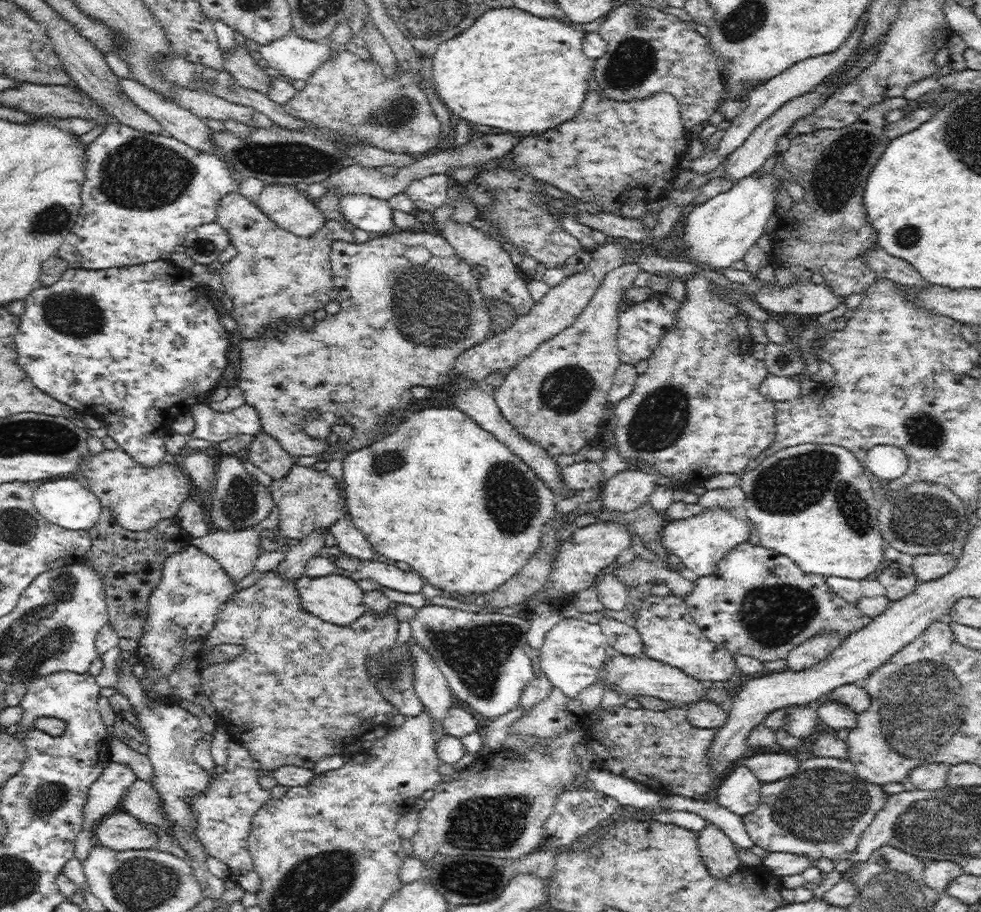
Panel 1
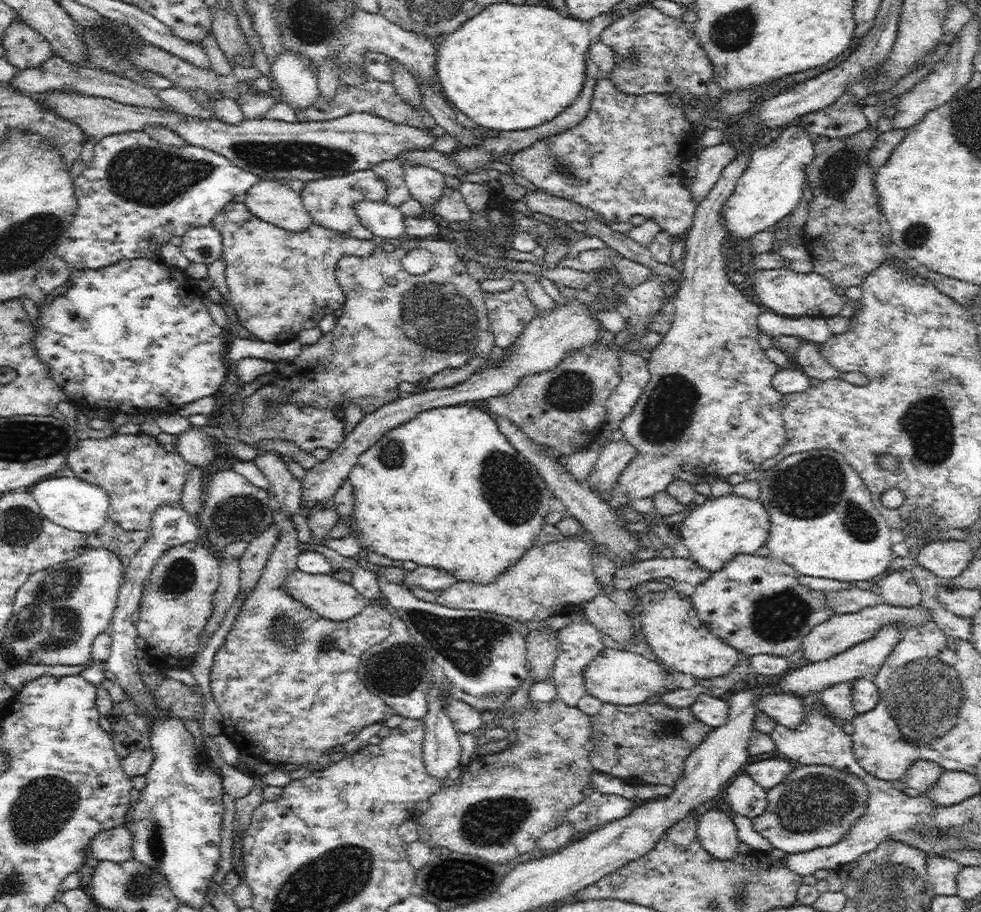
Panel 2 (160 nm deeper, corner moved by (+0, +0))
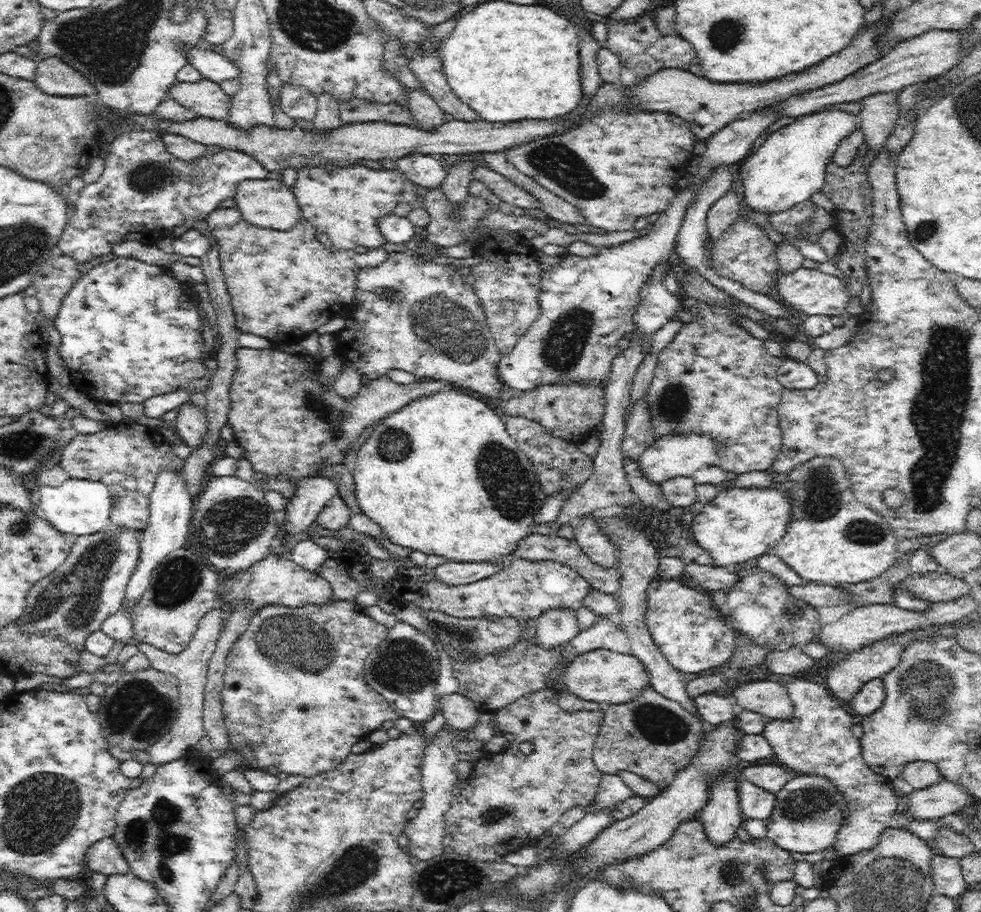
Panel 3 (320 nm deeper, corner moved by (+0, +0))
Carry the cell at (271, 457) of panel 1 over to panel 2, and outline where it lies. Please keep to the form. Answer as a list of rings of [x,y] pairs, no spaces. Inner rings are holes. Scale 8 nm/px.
[[[275,451],[258,455],[254,464],[266,476],[279,504],[279,513],[273,519],[275,528],[278,528],[278,542],[256,582],[256,588],[252,588],[252,594],[246,595],[223,646],[213,658],[210,688],[222,714],[222,732],[242,755],[272,765],[309,764],[308,768],[318,771],[319,764],[330,764],[333,751],[356,738],[366,726],[382,722],[394,714],[394,710],[385,704],[384,697],[370,692],[359,674],[361,654],[390,634],[393,616],[382,608],[381,601],[374,601],[348,620],[328,620],[285,591],[285,580],[289,572],[297,568],[297,558],[301,553],[297,530],[290,518],[301,511],[302,479],[292,474],[284,456]]]

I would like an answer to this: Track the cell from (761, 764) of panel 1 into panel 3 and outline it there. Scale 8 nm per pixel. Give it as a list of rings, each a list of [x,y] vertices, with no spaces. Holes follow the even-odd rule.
[[[751,764],[742,770],[742,778],[768,790],[776,793],[780,790],[790,778],[794,776],[787,767],[775,764]]]

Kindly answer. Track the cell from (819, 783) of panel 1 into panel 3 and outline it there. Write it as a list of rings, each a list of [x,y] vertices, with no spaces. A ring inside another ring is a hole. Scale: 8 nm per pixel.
[[[795,774],[775,793],[775,802],[766,822],[766,836],[779,847],[792,852],[810,853],[831,848],[844,824],[845,798],[825,776]]]

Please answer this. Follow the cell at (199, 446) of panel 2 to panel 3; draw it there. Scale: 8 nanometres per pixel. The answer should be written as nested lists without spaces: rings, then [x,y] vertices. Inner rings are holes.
[[[191,401],[180,406],[180,414],[175,420],[175,433],[182,437],[183,443],[195,449],[208,436],[208,418],[205,408],[194,406]]]

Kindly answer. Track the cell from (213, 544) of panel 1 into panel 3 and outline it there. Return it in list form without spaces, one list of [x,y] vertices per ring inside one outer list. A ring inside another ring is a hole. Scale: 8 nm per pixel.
[[[225,604],[212,608],[208,614],[205,614],[198,624],[196,632],[194,632],[188,646],[179,653],[169,653],[165,650],[156,648],[148,643],[139,643],[137,647],[140,652],[146,655],[148,663],[152,668],[160,672],[168,672],[174,675],[179,681],[179,701],[180,710],[175,721],[172,723],[170,730],[164,736],[148,746],[145,750],[149,754],[149,762],[155,765],[166,764],[172,760],[182,758],[188,748],[196,747],[198,740],[205,735],[203,704],[205,700],[204,686],[207,682],[208,662],[214,654],[214,650],[219,639],[219,634],[223,631],[223,624],[227,616]]]

